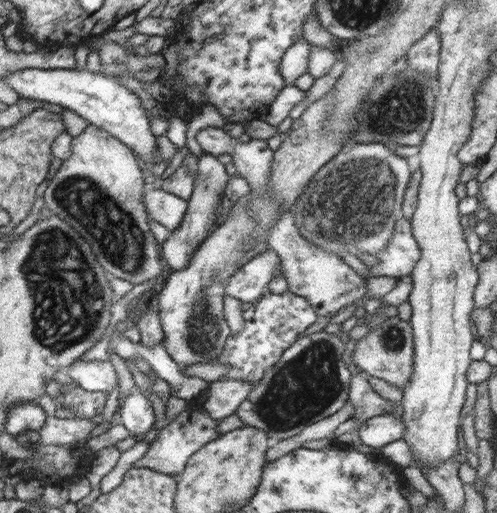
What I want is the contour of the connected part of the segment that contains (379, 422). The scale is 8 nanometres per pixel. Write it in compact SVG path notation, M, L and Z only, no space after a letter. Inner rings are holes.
M391 414L379 415L365 420L358 435L365 446L381 449L390 442L401 439L405 427L407 426L399 417Z

